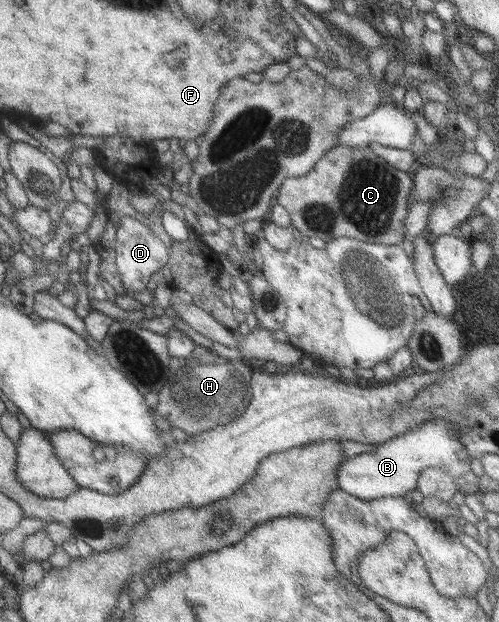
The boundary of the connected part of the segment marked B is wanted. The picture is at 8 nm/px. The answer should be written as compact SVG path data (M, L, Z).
M431 419L419 424L385 443L375 445L369 452L341 460L335 470L337 489L360 499L371 501L386 497L403 497L407 491L415 494L419 472L425 468L435 467L449 474L457 486L457 491L474 494L478 491L479 479L469 467L471 457L463 449L455 431L441 419Z

